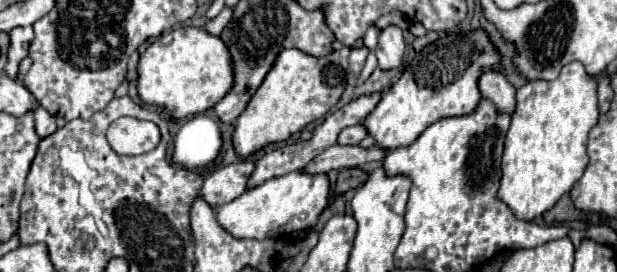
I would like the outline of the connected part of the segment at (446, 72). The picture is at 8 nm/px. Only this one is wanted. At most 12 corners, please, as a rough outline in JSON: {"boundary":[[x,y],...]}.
{"boundary":[[484,31],[412,59],[364,119],[378,147],[414,143],[472,113],[480,71],[500,69]]}

